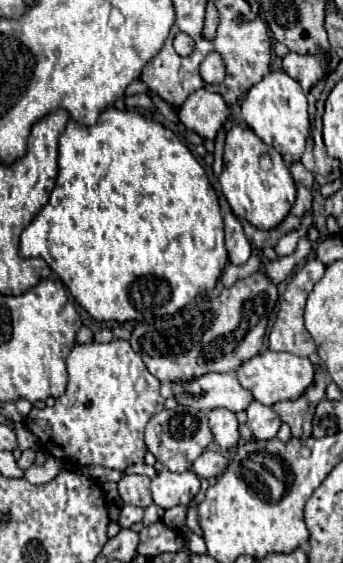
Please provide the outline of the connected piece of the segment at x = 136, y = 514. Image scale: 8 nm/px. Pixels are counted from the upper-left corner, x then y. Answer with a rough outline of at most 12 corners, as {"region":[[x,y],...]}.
{"region":[[123,505],[119,527],[131,527],[143,519],[143,509]]}

